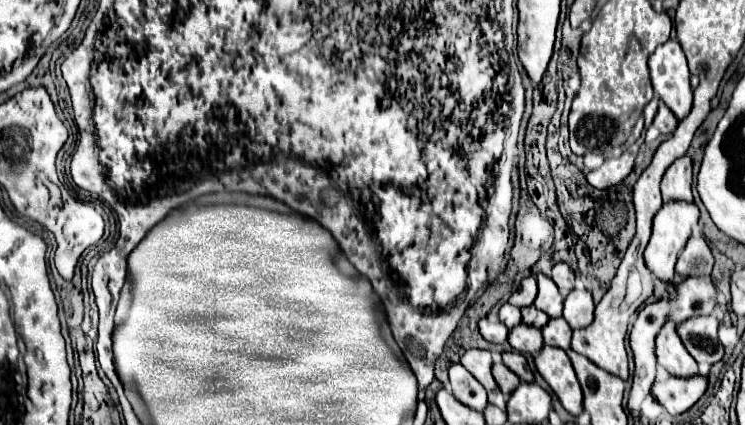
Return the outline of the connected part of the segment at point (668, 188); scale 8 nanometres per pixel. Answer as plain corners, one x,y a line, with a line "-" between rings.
683,156
667,168
667,172
661,180
661,198
663,198
663,202
671,202
671,200
693,202
691,182
693,182
691,158

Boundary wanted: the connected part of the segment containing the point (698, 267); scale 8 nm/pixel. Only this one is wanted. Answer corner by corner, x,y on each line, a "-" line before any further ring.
693,234
677,260
677,274
683,278
689,276
709,276
713,268
713,254
707,240
701,234

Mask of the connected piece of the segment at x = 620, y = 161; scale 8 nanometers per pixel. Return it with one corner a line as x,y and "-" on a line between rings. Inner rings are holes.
623,152
619,158
605,160
597,170
591,170
585,178
593,188
605,190
609,186
619,184
633,170
635,156
631,152

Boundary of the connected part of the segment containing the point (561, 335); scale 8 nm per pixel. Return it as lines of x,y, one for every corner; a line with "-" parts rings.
563,318
549,320
541,328
541,332
543,332
543,338
545,338
545,344
547,346
557,346
557,348
569,350
569,344
571,344
571,328
569,328
569,324

